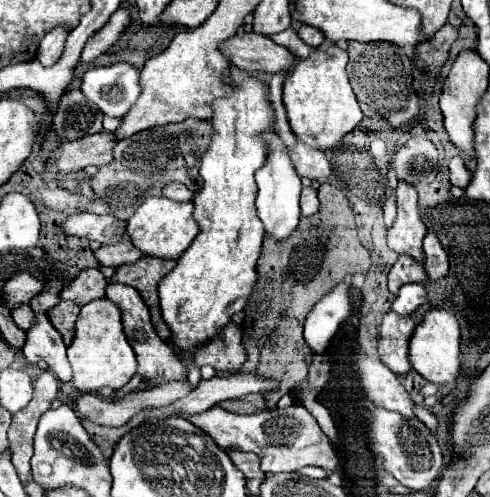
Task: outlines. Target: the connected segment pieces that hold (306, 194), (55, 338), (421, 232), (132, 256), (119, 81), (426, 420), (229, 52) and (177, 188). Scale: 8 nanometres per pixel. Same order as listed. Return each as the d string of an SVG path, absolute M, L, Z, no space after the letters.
M304 187L302 189L300 207L302 207L302 215L304 217L318 211L318 195L316 195L316 189L312 189L312 187Z
M34 313L36 323L26 331L26 343L22 353L28 363L38 363L40 359L48 363L48 367L56 373L60 381L72 379L72 369L66 359L66 345L62 343L62 335L50 325L46 313Z
M400 181L398 189L398 217L394 225L388 229L388 245L396 253L408 253L416 259L424 259L422 239L426 235L426 225L420 219L418 211L418 195L412 185Z
M126 237L124 241L118 241L114 245L102 245L100 249L94 251L96 259L100 265L106 265L106 267L120 267L120 265L126 265L126 263L134 263L142 257L142 251L136 249L132 245L132 241Z
M128 63L88 69L82 77L82 93L98 105L104 115L122 117L140 95L138 69Z
M416 405L416 417L436 435L436 429L438 429L438 421L436 421L436 417L432 415L432 413L428 413L424 407L420 407L420 405Z
M236 33L236 37L228 37L222 41L220 51L230 59L232 65L244 71L260 71L266 75L274 75L282 69L290 69L294 65L294 55L276 45L272 39L260 33Z
M170 183L170 185L166 185L164 191L162 191L162 195L168 197L168 199L174 199L174 201L192 201L192 197L194 197L194 193L188 187L184 187L182 183Z

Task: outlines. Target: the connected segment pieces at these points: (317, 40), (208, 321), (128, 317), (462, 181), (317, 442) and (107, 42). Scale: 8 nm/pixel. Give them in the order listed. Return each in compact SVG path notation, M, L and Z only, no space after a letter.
M302 25L302 27L298 29L298 35L300 35L300 39L302 39L306 45L310 45L310 47L318 47L318 45L324 41L322 31L318 31L318 29L312 27L312 25Z
M250 75L240 81L238 87L232 89L230 95L212 101L212 137L206 153L200 159L200 175L204 179L204 187L194 197L194 219L200 227L198 237L188 247L188 251L176 261L176 267L160 281L160 311L168 327L172 329L172 345L182 351L194 349L214 337L218 329L228 325L234 313L242 311L250 291L256 281L256 261L260 257L264 227L256 215L254 199L256 199L256 183L254 173L266 163L268 145L262 137L264 131L274 129L274 107L268 99L266 81L262 75Z
M110 283L106 289L106 297L120 307L122 311L122 325L124 325L124 333L136 353L138 359L138 373L150 383L150 385L160 385L164 381L172 381L172 379L186 379L186 369L180 363L178 355L172 351L170 343L162 341L156 331L152 329L152 321L150 321L150 313L140 297L140 293L128 285L122 283Z
M452 157L448 169L450 169L450 185L460 187L460 189L466 189L466 185L470 183L470 173L464 167L462 157Z
M290 405L286 409L260 411L254 415L236 415L228 413L222 407L212 407L206 413L192 415L190 423L198 429L214 437L218 447L222 449L238 449L252 451L262 461L262 471L280 473L294 471L304 465L316 465L324 469L334 469L338 465L338 457L332 449L330 439L320 431L316 419L306 411L304 405Z
M118 9L114 13L114 17L110 17L110 21L98 33L94 33L88 39L88 43L82 49L82 61L90 63L98 55L102 55L108 47L112 47L118 41L120 33L128 27L128 23L130 23L130 11L128 9Z

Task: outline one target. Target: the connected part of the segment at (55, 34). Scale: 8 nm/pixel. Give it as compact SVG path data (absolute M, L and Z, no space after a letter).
M56 27L50 33L44 35L44 39L40 41L38 47L38 61L42 65L54 65L62 53L64 53L64 45L66 45L66 37L68 37L68 29L66 27Z

